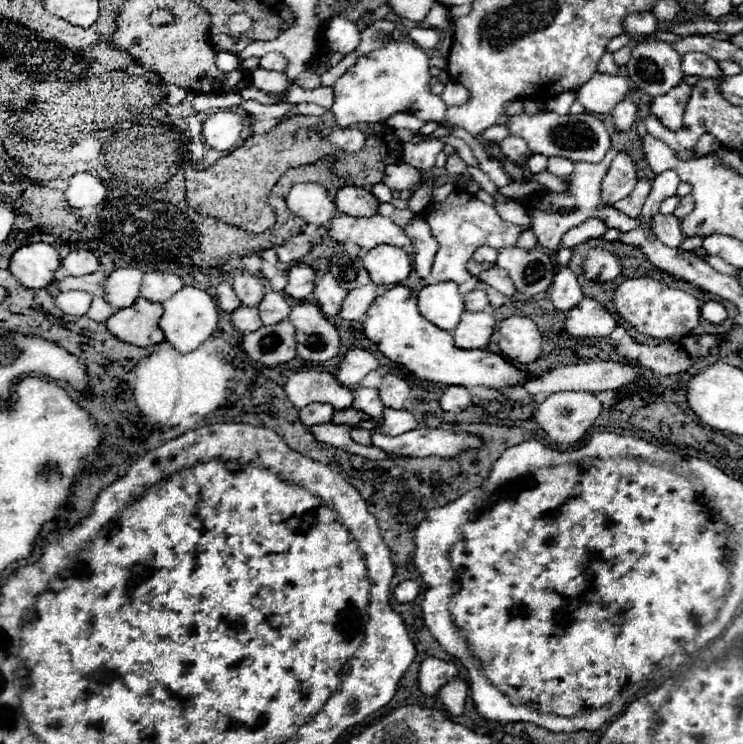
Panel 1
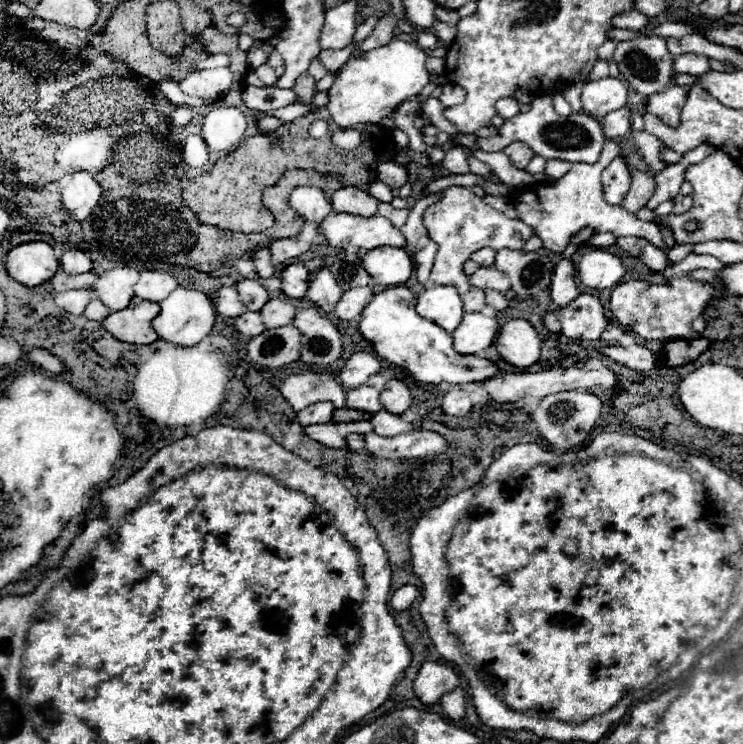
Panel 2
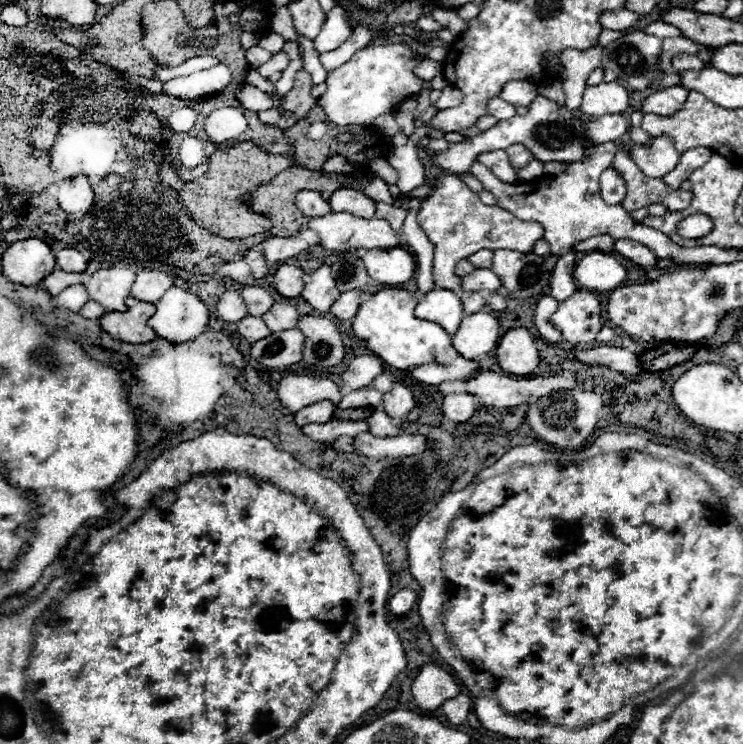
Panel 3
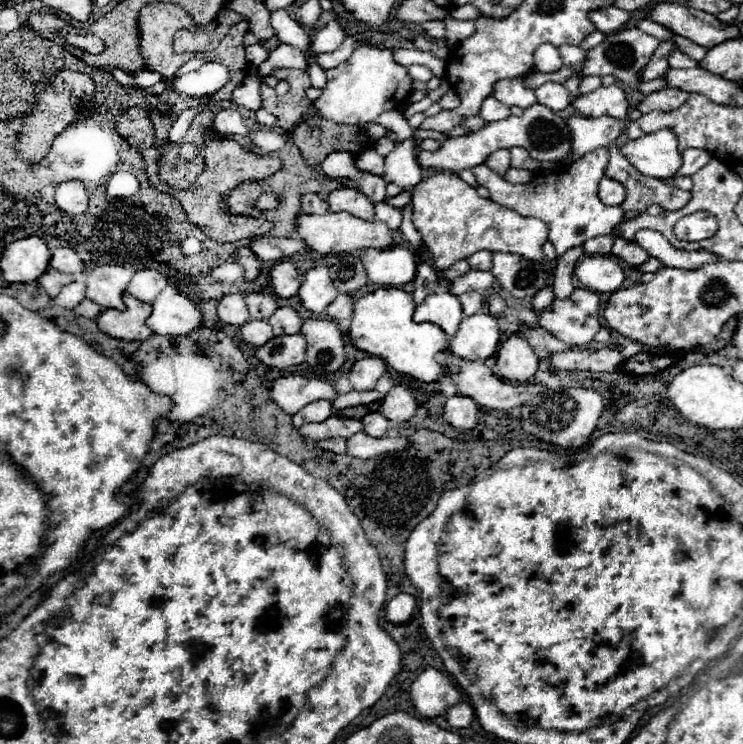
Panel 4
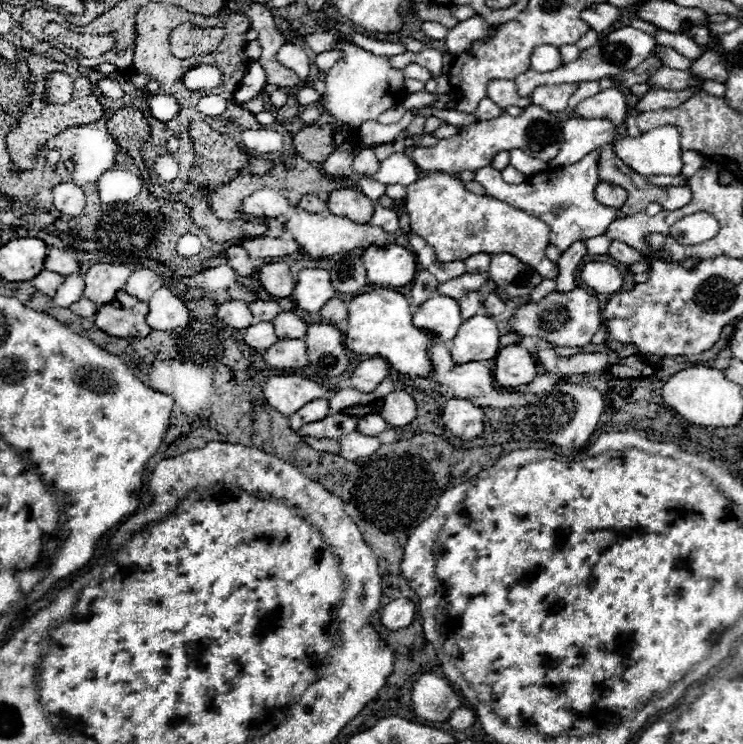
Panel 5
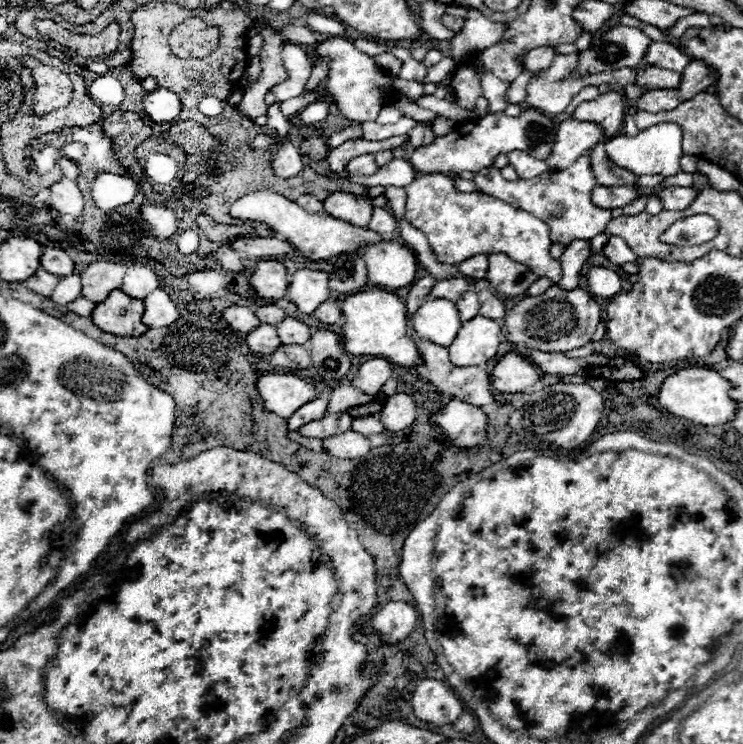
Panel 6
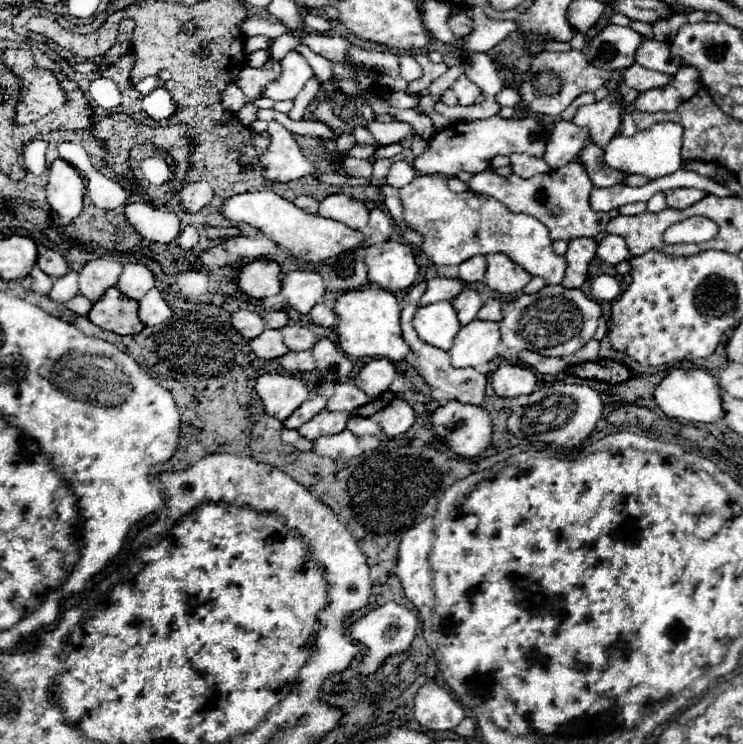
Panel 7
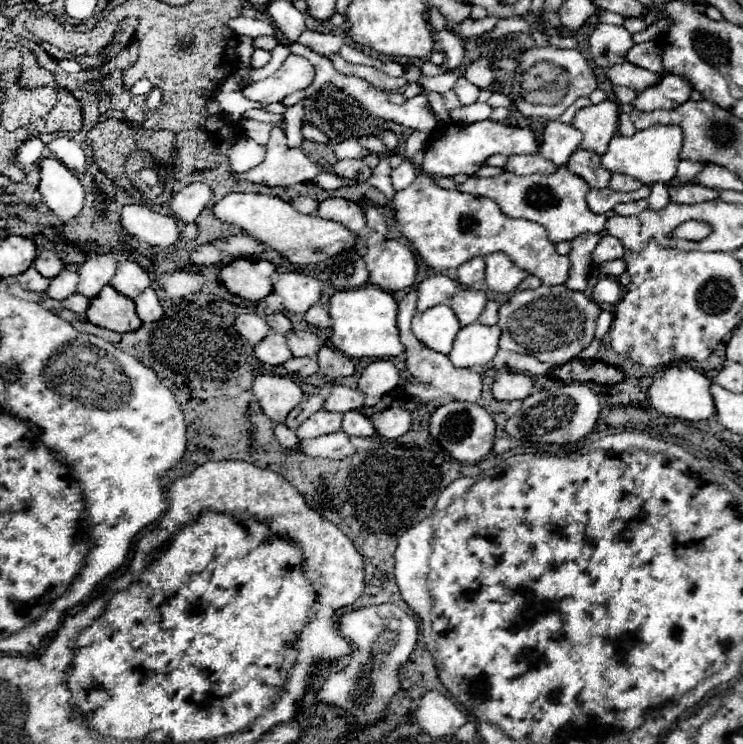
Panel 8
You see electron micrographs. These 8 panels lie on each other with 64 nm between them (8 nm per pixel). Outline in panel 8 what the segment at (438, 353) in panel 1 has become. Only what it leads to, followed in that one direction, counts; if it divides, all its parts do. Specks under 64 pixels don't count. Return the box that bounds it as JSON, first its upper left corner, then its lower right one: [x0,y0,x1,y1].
[330,288,404,358]

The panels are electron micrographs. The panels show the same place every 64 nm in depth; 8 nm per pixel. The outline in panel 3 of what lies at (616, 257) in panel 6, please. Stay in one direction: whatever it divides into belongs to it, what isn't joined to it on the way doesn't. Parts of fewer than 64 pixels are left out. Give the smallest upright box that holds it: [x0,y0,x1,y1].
[614,240,658,270]

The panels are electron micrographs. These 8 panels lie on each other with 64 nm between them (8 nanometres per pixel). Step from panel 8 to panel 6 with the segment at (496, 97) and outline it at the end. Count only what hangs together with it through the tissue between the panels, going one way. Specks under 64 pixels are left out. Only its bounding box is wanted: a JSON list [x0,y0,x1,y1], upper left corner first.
[508,70,534,104]

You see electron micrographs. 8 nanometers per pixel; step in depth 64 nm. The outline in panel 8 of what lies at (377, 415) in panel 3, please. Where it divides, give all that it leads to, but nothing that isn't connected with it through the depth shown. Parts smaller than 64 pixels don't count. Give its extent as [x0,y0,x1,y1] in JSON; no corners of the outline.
[342,410,376,436]

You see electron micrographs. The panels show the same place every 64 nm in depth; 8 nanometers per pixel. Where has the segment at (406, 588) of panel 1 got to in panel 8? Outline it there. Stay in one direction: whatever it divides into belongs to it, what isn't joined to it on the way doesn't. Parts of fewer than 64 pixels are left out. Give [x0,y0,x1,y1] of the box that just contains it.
[316,604,418,726]

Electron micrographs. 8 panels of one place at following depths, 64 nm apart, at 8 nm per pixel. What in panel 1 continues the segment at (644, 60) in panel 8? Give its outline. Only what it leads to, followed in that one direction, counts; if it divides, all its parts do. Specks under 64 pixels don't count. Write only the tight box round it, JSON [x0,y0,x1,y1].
[682,52,722,78]

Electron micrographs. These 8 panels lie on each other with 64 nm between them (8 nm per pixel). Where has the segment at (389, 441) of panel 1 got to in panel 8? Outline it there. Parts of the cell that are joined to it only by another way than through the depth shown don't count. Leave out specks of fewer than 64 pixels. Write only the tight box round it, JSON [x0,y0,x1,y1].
[302,432,356,460]

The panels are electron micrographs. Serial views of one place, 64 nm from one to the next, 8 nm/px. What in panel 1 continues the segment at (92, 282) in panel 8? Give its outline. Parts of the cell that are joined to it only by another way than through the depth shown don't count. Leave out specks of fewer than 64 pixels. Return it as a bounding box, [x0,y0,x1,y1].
[106,268,144,308]

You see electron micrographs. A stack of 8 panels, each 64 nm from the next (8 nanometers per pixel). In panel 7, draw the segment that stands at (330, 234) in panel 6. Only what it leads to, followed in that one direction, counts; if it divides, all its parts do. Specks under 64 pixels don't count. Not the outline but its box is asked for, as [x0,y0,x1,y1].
[222,192,366,262]

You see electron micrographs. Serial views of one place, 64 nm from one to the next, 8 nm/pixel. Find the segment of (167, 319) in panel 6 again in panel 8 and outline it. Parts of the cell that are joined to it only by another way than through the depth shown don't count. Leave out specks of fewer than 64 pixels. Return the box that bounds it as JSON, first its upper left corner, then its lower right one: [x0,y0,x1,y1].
[134,288,164,324]

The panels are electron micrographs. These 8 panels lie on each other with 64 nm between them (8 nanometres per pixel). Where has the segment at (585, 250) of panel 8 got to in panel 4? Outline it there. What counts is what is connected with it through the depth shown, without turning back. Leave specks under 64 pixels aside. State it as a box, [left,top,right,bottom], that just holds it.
[552,246,584,300]

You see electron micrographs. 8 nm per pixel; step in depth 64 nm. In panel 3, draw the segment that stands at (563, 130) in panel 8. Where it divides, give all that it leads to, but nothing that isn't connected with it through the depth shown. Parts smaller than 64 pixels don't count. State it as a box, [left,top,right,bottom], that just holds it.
[588,114,630,146]

